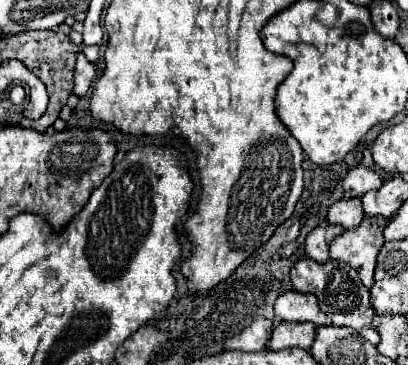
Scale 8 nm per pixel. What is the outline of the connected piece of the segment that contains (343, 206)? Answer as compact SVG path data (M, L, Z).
M340 199L328 209L328 223L342 225L344 229L356 229L364 219L360 199Z

